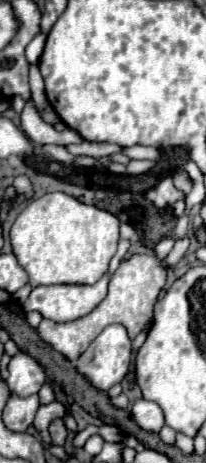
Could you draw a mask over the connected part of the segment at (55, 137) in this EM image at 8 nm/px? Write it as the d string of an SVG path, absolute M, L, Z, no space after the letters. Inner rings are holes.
M29 100L25 104L25 110L21 114L21 130L31 138L35 144L59 144L59 146L69 146L69 144L81 144L83 138L73 132L71 128L55 130L53 126L45 124L35 110L35 104Z

